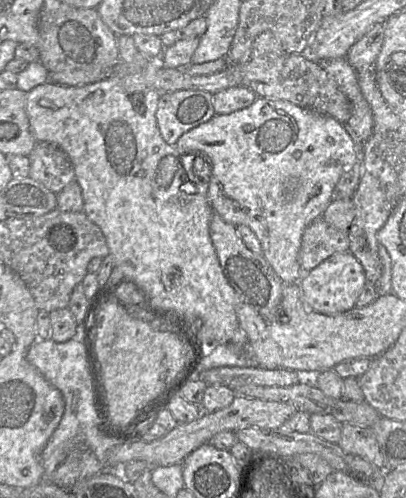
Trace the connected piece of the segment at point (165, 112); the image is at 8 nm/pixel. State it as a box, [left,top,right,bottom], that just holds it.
[156,90,214,145]

